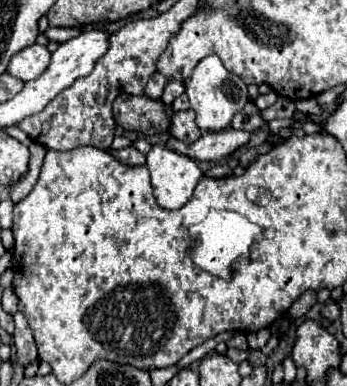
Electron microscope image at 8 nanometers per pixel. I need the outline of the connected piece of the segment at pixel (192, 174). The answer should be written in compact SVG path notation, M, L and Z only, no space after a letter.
M153 145L147 153L147 167L153 195L163 209L181 209L203 177L199 165L191 157L163 145Z

